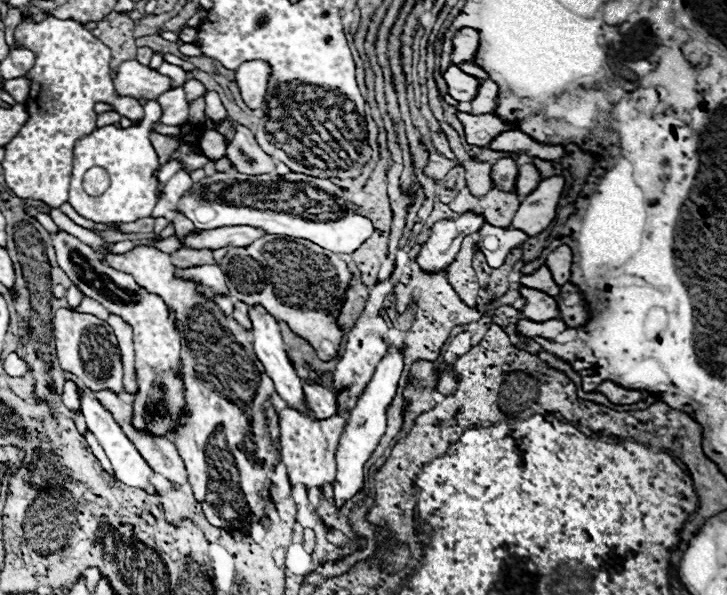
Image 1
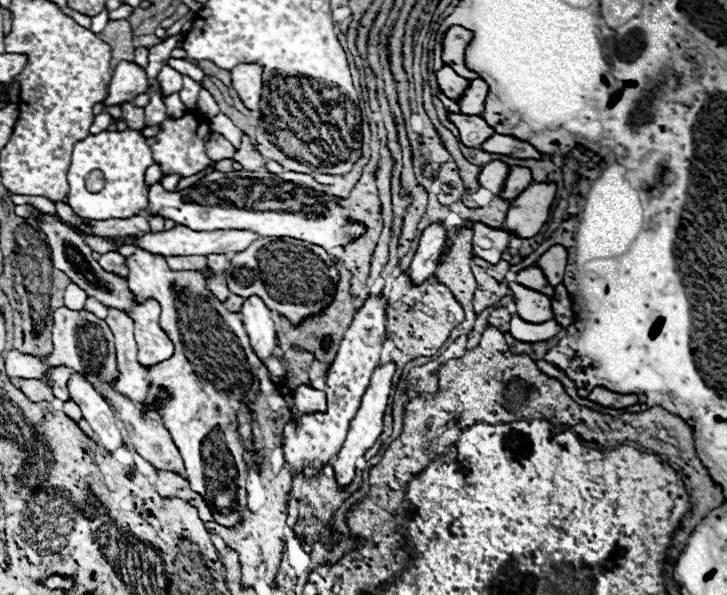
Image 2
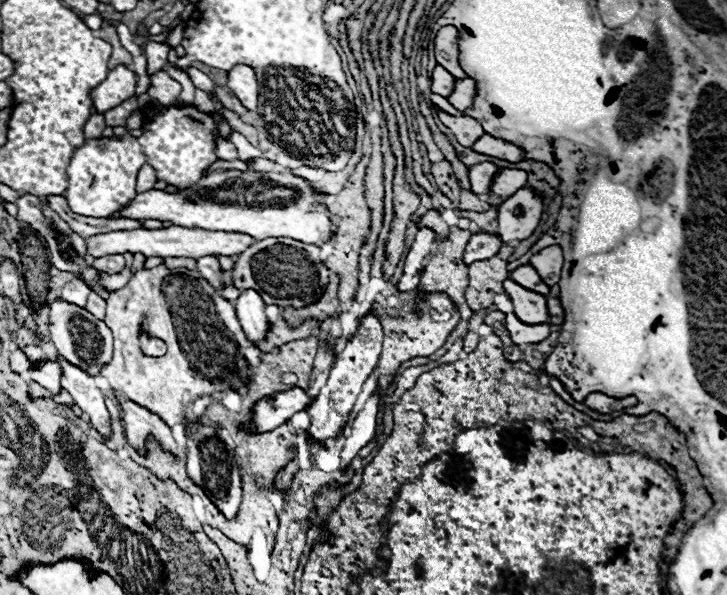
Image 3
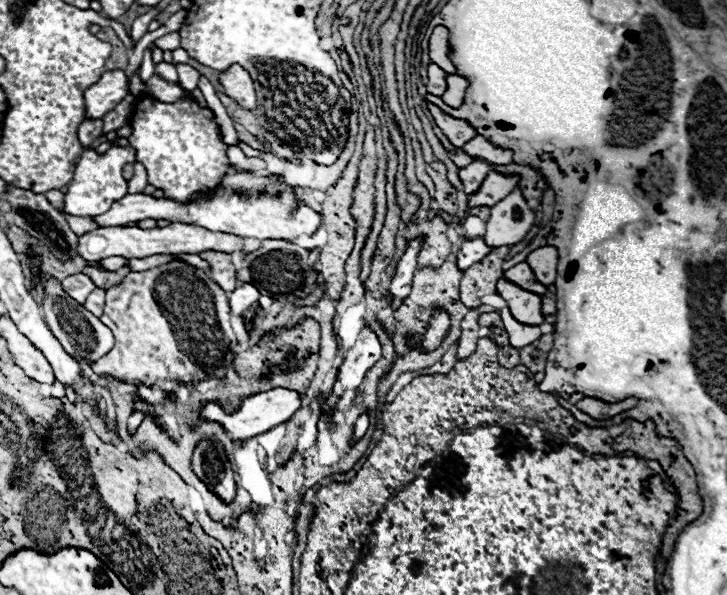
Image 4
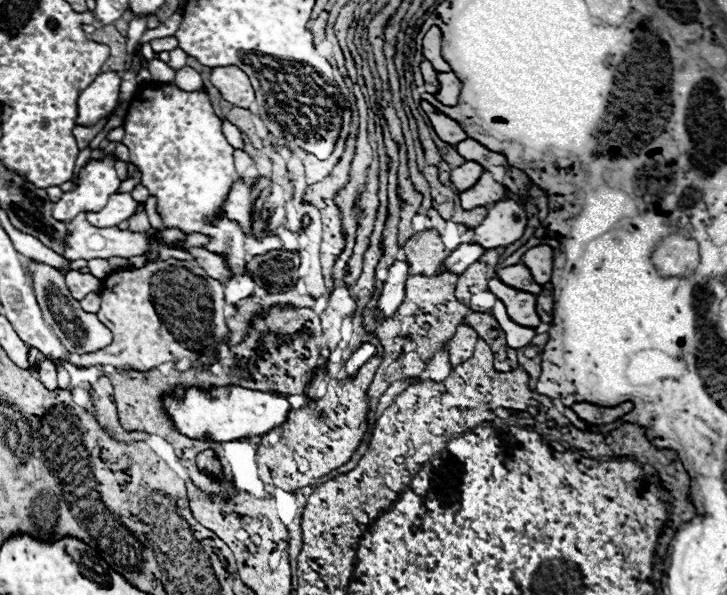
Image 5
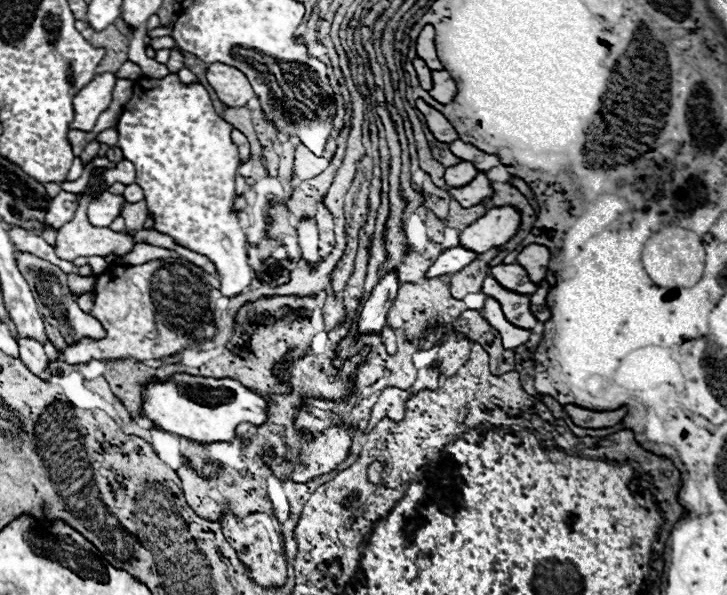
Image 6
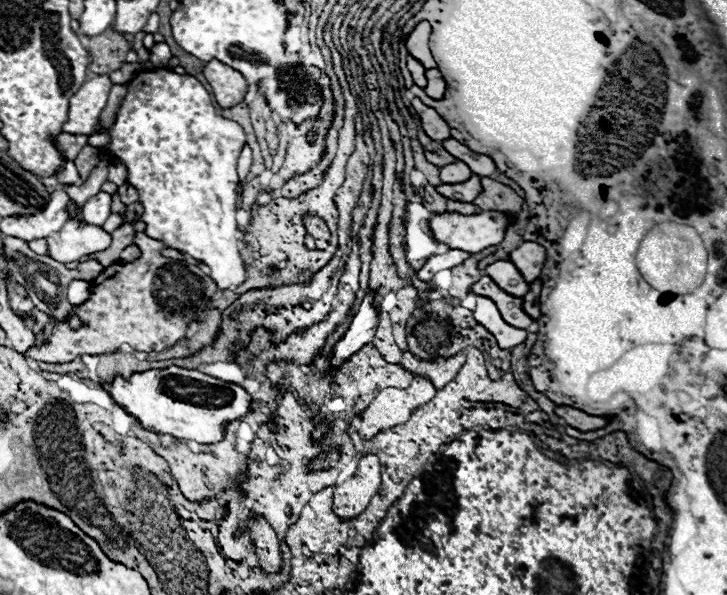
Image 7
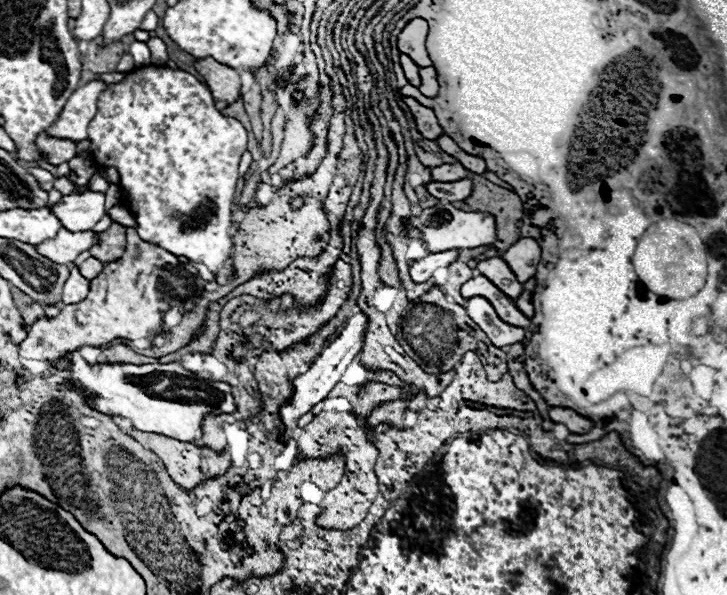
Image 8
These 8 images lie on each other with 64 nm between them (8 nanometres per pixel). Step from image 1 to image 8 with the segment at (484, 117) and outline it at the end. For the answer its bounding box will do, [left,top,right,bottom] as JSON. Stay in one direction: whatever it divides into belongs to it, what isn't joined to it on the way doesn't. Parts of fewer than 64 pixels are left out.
[402,96,444,140]

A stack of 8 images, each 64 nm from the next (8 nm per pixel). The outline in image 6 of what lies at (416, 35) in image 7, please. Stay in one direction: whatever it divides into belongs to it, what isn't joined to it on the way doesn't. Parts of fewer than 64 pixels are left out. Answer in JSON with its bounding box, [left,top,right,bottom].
[416,24,442,70]

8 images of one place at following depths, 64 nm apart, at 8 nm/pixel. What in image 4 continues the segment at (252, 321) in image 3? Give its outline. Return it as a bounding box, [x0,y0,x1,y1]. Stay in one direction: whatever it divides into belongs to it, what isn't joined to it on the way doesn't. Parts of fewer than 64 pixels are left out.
[228,282,258,322]

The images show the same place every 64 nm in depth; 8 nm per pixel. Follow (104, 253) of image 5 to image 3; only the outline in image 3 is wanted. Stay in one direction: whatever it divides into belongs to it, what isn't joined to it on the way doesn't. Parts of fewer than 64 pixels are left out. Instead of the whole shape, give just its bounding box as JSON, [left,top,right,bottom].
[84,226,252,258]

